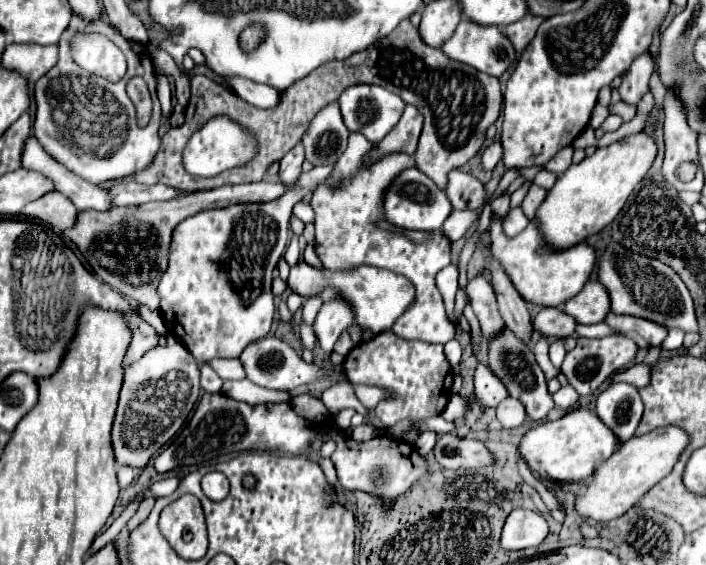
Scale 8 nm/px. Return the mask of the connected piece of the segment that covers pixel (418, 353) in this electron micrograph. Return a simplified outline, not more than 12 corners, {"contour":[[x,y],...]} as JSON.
{"contour":[[394,332],[344,360],[352,382],[392,390],[392,428],[444,410],[452,368],[440,344]]}

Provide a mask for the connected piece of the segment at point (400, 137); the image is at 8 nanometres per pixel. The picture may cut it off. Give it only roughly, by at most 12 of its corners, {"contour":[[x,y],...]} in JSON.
{"contour":[[406,106],[400,126],[364,156],[368,168],[384,156],[418,146],[424,116],[416,106]]}

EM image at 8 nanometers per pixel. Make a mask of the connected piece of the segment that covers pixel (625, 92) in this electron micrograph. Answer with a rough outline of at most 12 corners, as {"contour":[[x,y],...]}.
{"contour":[[642,52],[618,88],[636,106],[648,92],[654,72],[650,52]]}

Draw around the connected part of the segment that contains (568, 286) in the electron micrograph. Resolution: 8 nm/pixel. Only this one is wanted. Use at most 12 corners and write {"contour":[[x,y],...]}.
{"contour":[[528,224],[508,238],[490,226],[490,252],[518,294],[560,306],[590,278],[596,256],[586,242],[538,254]]}

